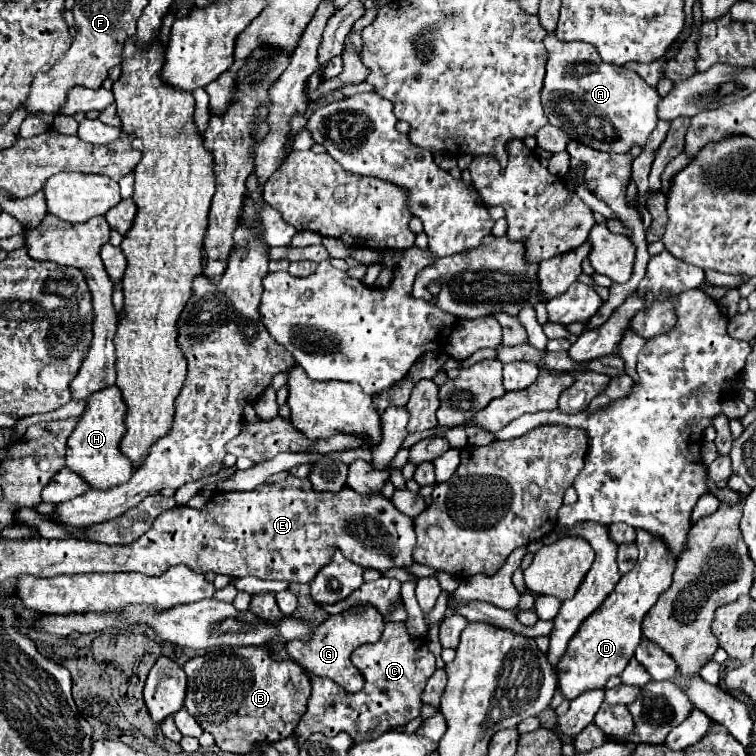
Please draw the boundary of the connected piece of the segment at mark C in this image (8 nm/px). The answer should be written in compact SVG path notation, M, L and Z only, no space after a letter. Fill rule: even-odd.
M387 622L381 640L357 648L351 655L351 661L361 670L367 682L365 688L355 694L337 688L333 680L311 676L307 672L313 684L313 692L307 702L307 714L303 714L295 728L299 744L305 742L313 732L323 732L327 736L347 732L355 742L373 740L383 732L395 726L405 726L419 716L421 692L429 676L435 672L435 656L429 652L423 638L411 638L403 622Z

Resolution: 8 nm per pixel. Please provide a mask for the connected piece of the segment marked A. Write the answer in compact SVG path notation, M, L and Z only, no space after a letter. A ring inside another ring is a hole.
M553 32L543 42L549 58L541 100L549 124L559 126L573 140L599 152L627 154L633 146L645 150L647 138L657 126L659 92L645 84L637 72L605 64L591 44L561 42Z

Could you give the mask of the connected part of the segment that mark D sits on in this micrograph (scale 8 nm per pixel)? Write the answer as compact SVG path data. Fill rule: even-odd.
M637 530L639 558L631 572L627 572L607 600L581 624L579 632L569 642L567 654L561 658L557 666L559 688L563 690L565 698L573 700L585 690L605 688L609 676L617 676L625 670L629 660L633 658L637 644L641 642L641 622L651 606L657 602L659 594L665 592L671 584L671 576L675 570L675 560L669 556L669 548L657 540L657 536L649 536L649 532Z

